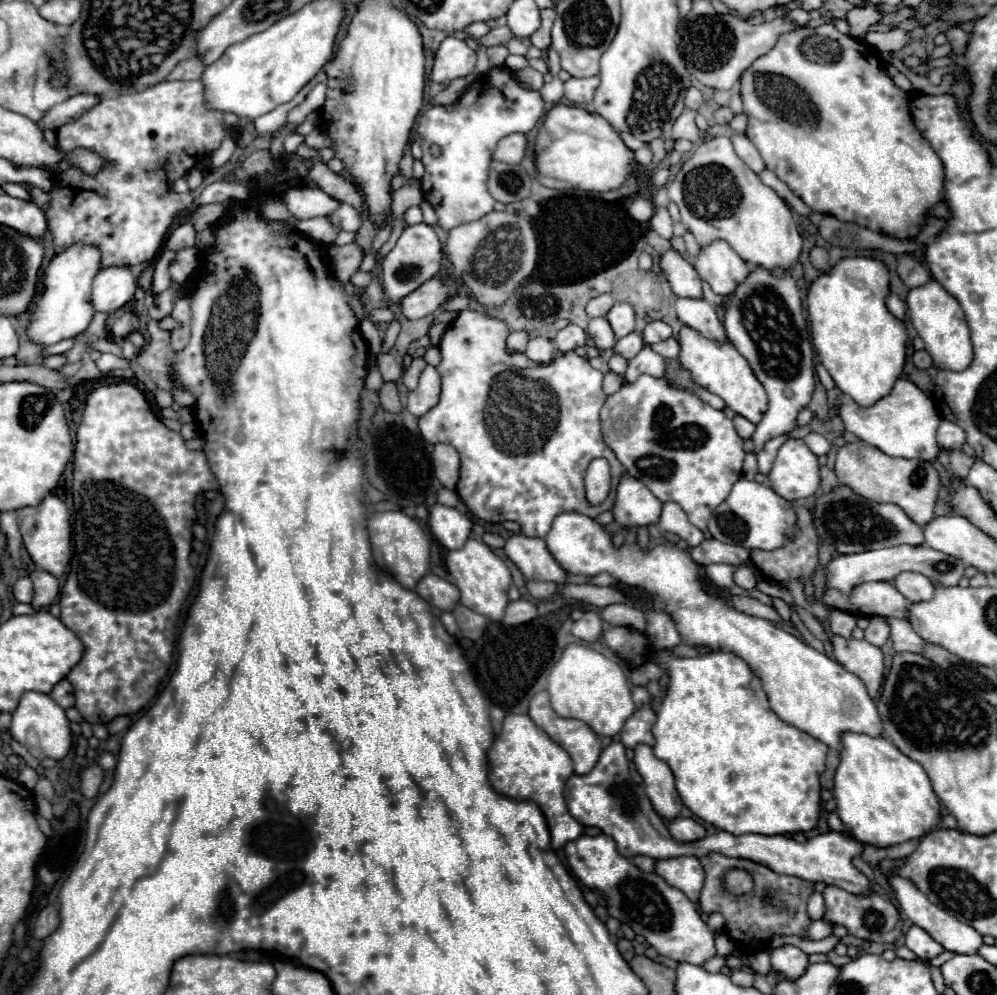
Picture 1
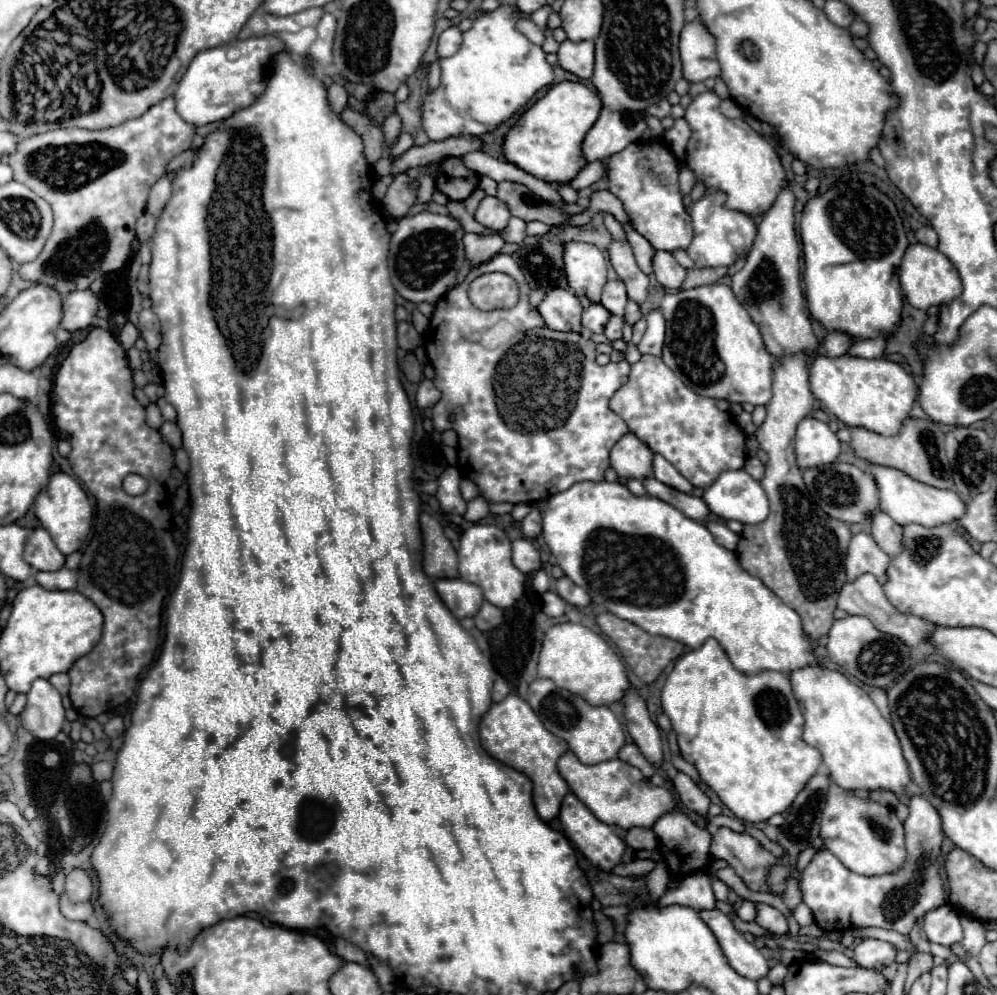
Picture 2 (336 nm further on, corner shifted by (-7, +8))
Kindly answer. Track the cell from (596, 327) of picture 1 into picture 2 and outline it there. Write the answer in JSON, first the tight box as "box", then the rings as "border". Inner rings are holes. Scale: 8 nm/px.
{"box":[565,244,607,304],"border":[[[565,244],[565,272],[573,294],[587,296],[593,304],[601,302],[607,282],[607,260],[593,244]]]}

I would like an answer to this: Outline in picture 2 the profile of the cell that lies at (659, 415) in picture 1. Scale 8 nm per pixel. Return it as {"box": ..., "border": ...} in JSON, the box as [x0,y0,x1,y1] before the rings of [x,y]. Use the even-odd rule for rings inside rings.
{"box":[611,356,745,490],"border":[[[641,356],[639,362],[631,366],[629,380],[615,392],[611,398],[611,410],[623,418],[629,430],[649,446],[653,454],[661,454],[667,462],[671,462],[695,488],[707,490],[721,472],[725,470],[741,470],[745,464],[745,434],[735,424],[729,412],[717,408],[713,398],[705,398],[683,384],[683,380],[663,364],[661,358]]]}

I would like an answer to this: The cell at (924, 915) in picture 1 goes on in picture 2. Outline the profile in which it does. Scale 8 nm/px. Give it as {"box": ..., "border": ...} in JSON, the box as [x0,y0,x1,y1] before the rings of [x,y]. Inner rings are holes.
{"box":[821,788,905,876],"border":[[[829,788],[827,806],[821,820],[821,836],[829,852],[833,852],[849,870],[863,876],[883,876],[897,872],[905,860],[905,830],[895,810],[867,798],[855,798],[843,788]]]}

